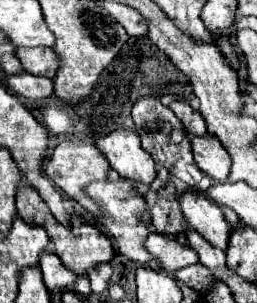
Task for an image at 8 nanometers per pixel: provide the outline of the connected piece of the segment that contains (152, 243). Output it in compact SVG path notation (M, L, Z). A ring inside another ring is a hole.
M151 233L145 241L145 247L161 261L165 273L175 273L181 267L193 265L199 261L199 255L189 245L181 245L175 239L167 239L161 233Z

